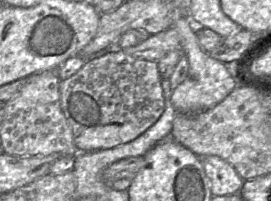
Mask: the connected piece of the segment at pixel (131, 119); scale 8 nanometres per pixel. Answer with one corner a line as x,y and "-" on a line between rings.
118,51
87,60
75,75
60,81
61,110
72,129
75,149
112,149
146,132
165,109
161,80
157,62

